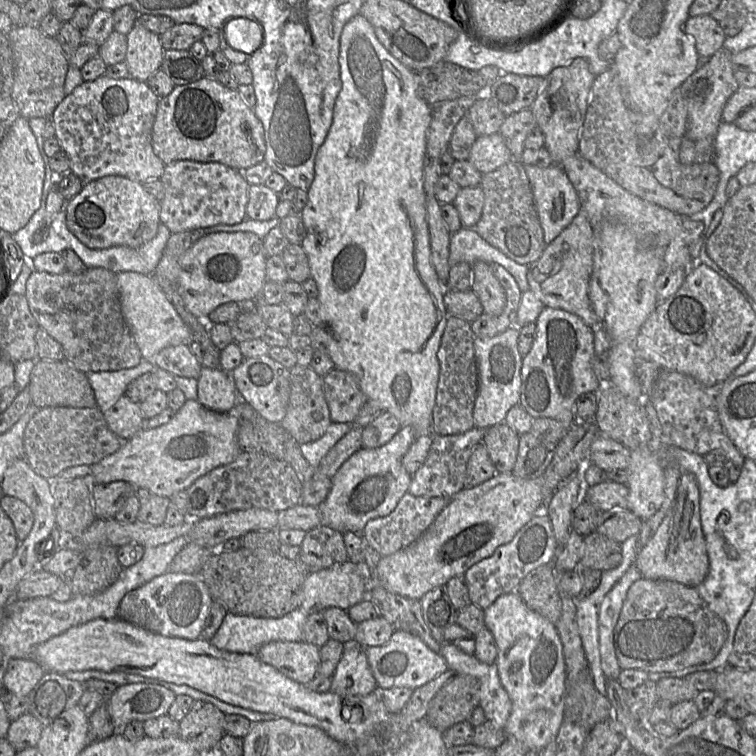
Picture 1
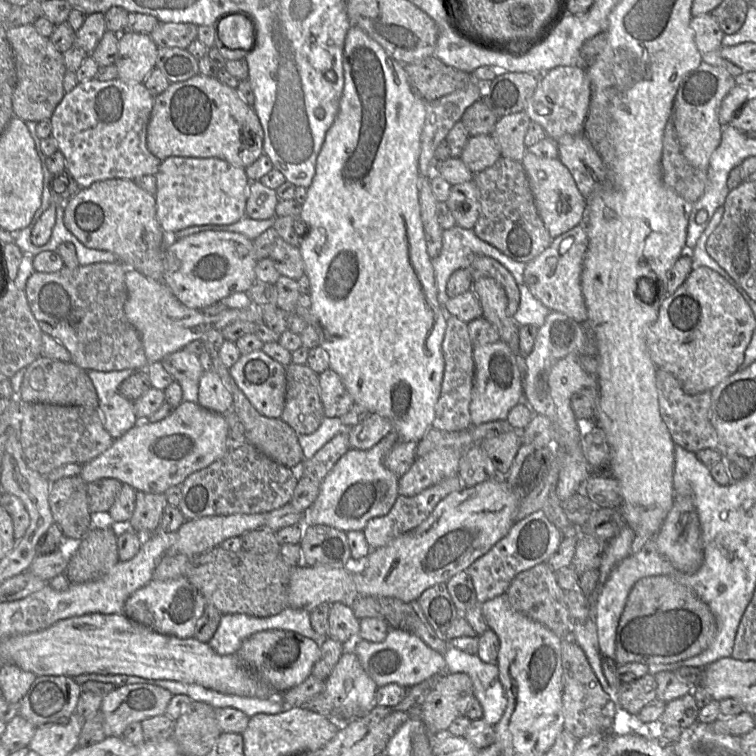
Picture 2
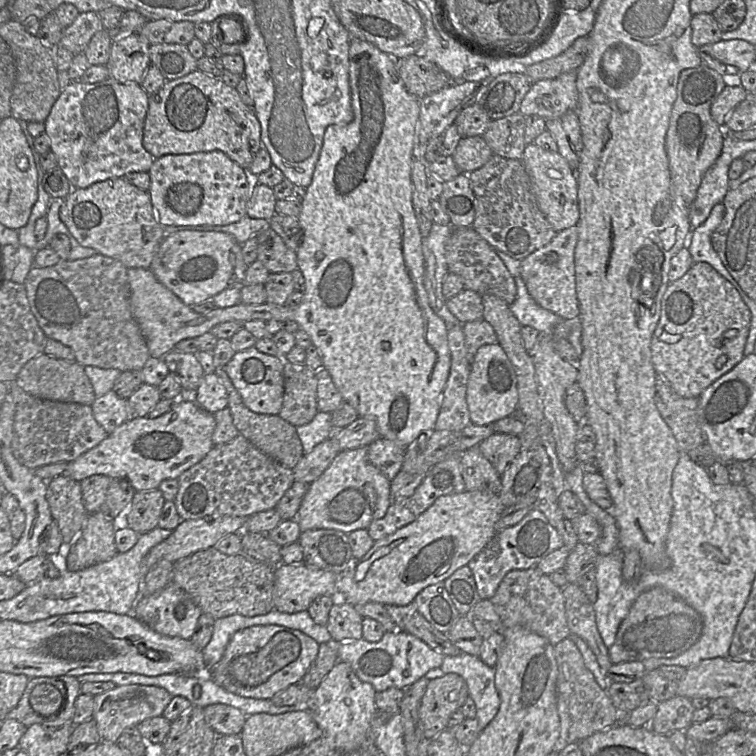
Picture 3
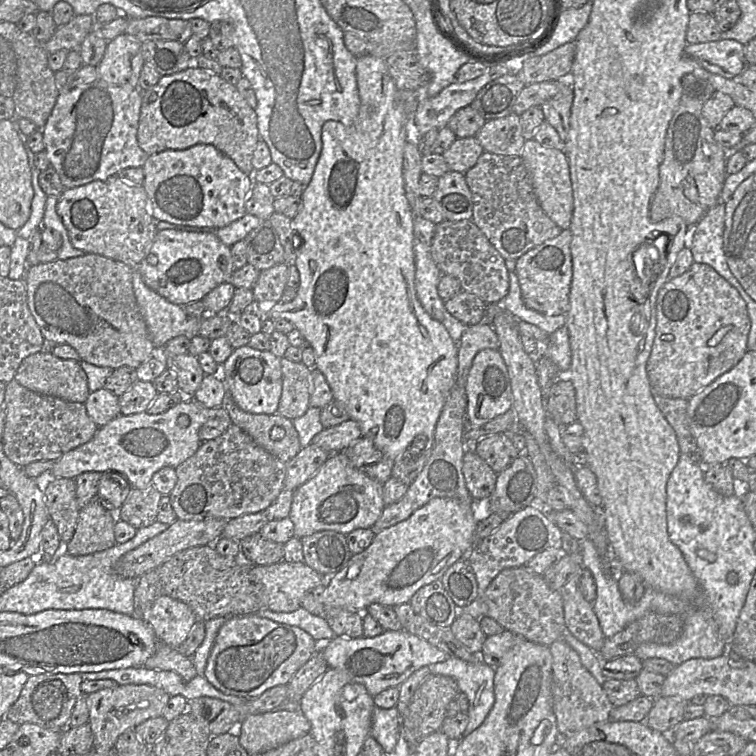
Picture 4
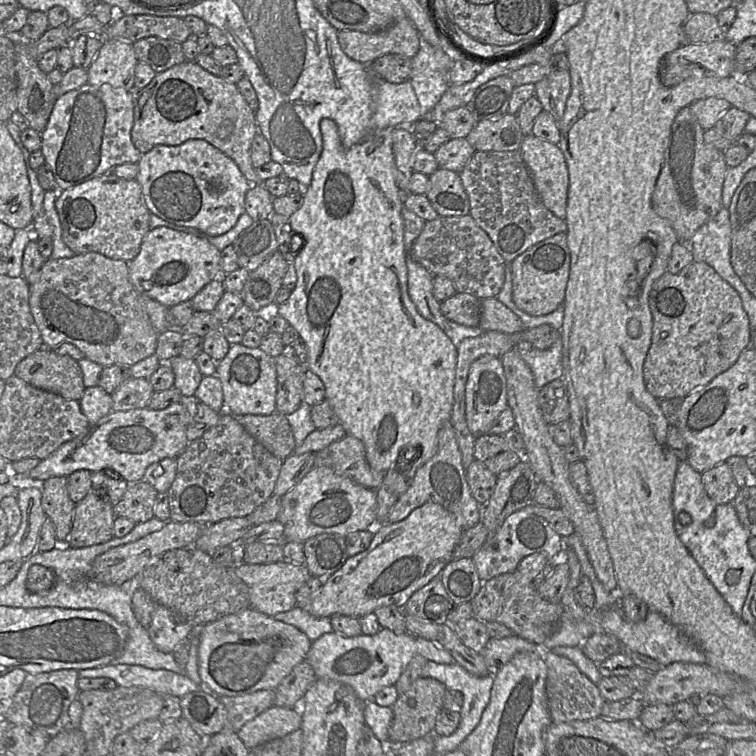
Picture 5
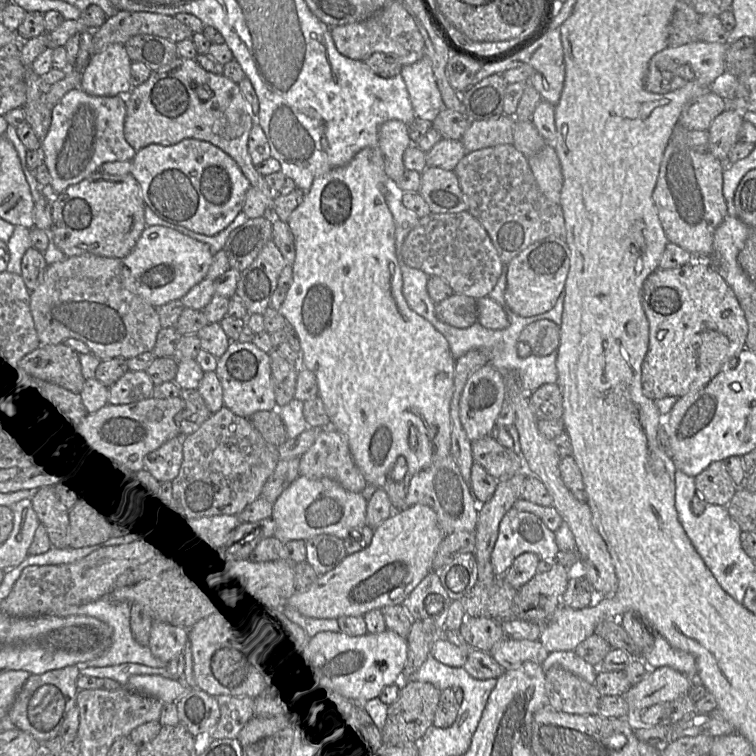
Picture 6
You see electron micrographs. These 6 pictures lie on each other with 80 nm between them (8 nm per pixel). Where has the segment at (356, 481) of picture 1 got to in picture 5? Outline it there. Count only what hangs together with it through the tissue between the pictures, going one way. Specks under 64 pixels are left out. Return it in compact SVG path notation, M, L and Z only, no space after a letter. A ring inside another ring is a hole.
M327 466L314 467L302 480L281 496L277 521L284 526L283 541L304 543L319 534L347 536L378 524L377 489L369 489L336 473Z

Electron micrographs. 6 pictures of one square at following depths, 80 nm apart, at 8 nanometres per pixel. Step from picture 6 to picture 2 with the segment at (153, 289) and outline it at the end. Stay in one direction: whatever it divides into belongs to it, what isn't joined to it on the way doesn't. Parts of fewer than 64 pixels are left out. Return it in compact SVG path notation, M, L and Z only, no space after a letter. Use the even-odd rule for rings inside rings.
M205 231L175 241L165 249L163 283L185 306L201 310L225 297L247 292L257 281L253 241L242 234Z

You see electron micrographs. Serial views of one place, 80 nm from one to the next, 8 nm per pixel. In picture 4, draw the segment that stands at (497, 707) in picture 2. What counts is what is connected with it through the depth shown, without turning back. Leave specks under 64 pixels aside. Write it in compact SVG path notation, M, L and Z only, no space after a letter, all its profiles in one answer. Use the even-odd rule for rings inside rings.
M455 657L428 666L431 674L452 677L469 702L468 725L464 736L476 730L484 721L495 702L495 668L483 661L471 663Z

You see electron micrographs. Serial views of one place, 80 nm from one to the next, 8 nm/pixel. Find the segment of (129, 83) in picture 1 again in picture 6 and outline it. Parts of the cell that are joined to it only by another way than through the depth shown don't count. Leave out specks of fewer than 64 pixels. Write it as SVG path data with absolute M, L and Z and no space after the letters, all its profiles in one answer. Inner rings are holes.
M77 87L62 97L52 109L50 128L41 143L55 193L91 176L106 162L134 158L136 151L124 136L125 118L125 96L91 96Z

